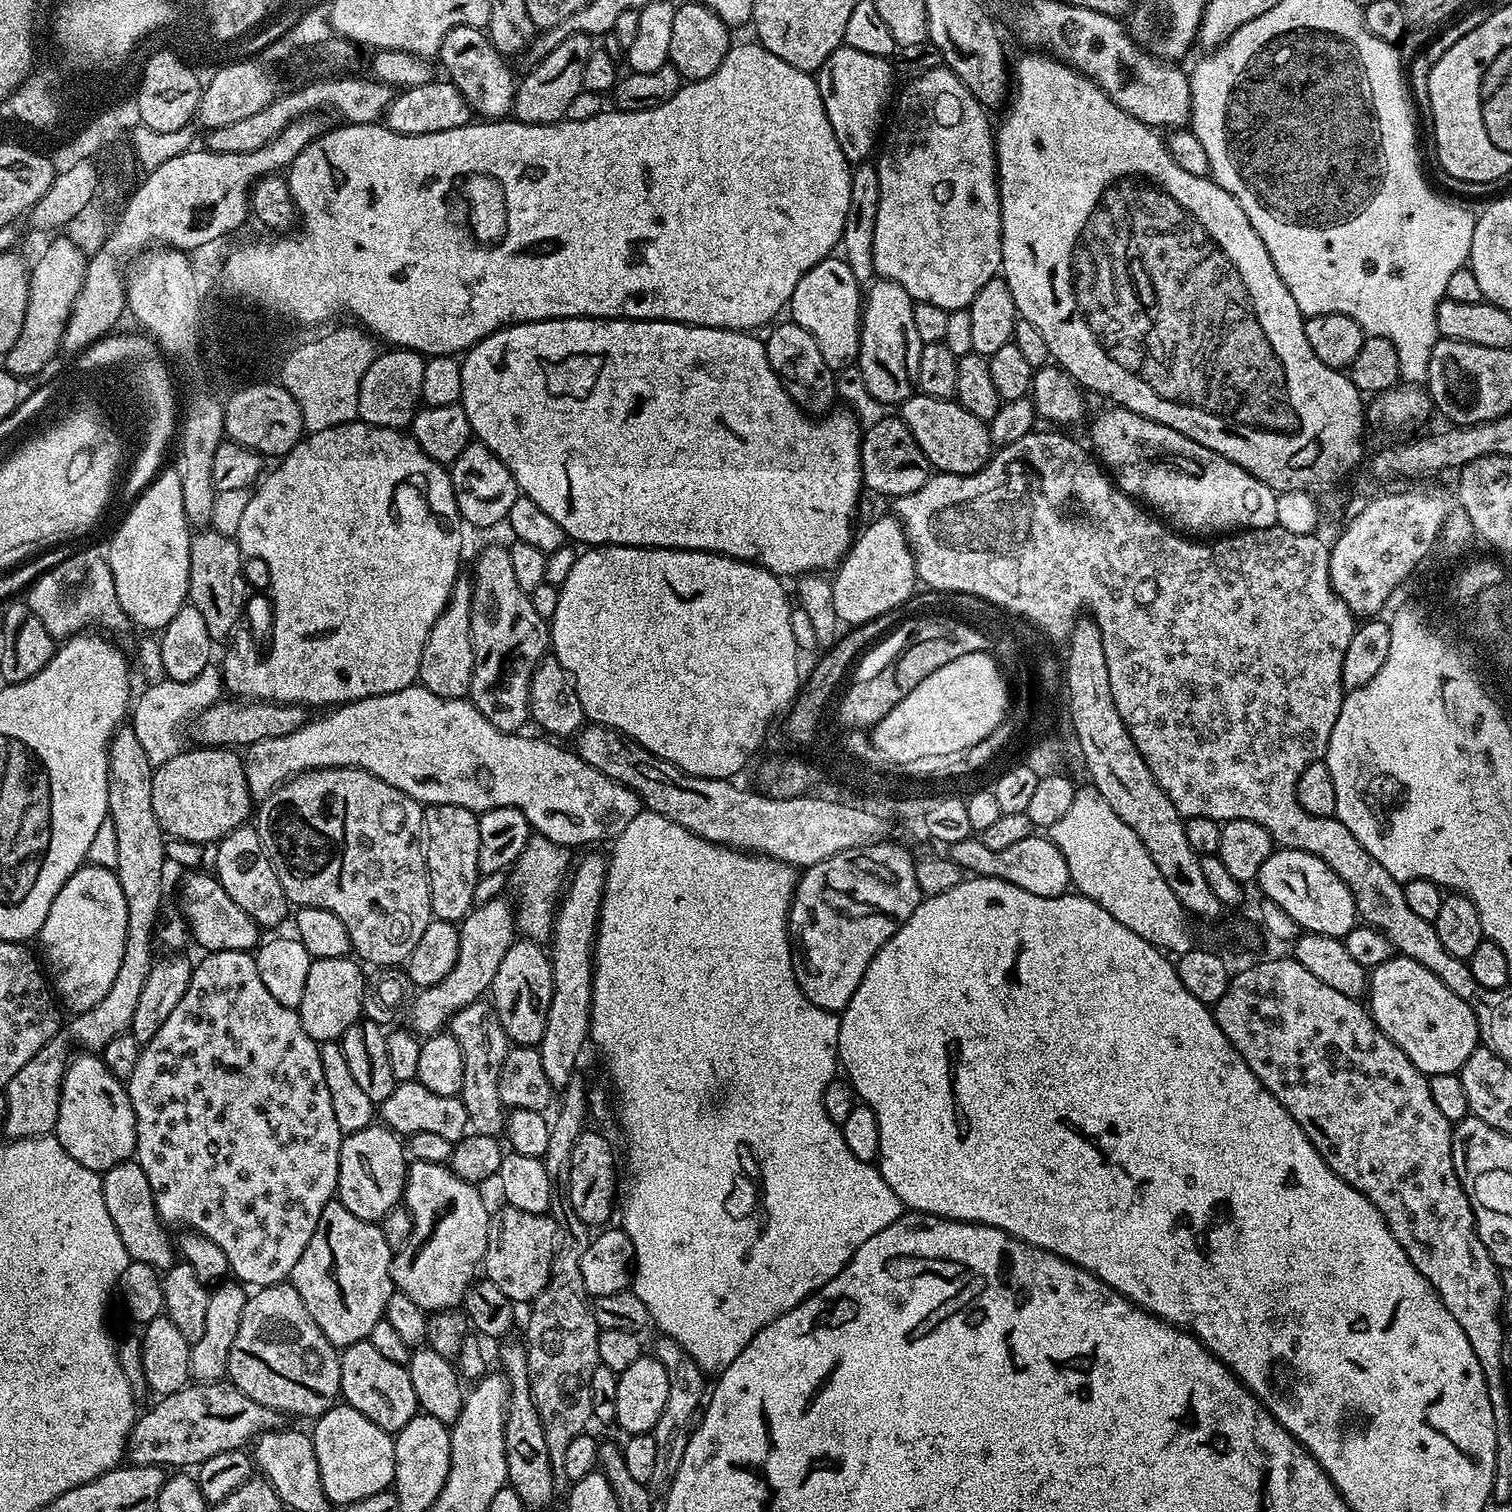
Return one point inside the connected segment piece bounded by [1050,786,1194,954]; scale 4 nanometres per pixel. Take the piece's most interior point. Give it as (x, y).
(1107, 863)

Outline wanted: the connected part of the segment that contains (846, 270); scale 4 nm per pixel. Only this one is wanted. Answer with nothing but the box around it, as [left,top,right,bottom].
[787,258,862,373]

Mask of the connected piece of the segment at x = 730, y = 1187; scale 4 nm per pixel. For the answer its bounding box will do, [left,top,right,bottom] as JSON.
[588,810,905,1374]

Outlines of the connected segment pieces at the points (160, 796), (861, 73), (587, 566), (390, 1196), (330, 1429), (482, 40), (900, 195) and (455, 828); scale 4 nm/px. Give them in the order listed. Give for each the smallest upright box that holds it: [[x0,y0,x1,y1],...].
[[152,746,254,846],[815,46,894,162],[550,544,802,780],[336,1122,409,1220],[310,1402,396,1506],[438,26,514,121],[874,66,1002,312],[424,804,482,923]]

